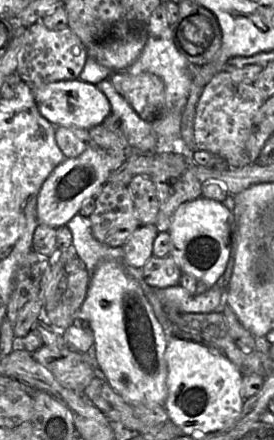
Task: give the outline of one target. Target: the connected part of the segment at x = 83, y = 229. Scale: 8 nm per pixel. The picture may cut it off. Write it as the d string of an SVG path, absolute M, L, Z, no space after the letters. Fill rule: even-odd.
M78 213L71 218L67 226L72 233L72 247L76 250L90 277L98 264L104 260L113 260L124 268L123 246L110 247L100 243L92 233L92 224L88 217Z

